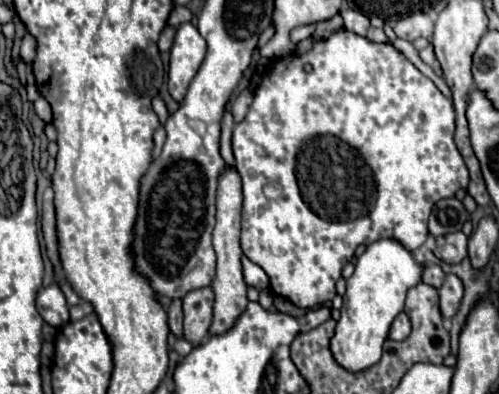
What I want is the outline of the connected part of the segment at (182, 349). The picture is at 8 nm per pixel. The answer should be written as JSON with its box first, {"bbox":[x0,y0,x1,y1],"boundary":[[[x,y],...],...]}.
{"bbox":[168,333,192,357],"boundary":[[[170,333],[170,337],[168,337],[168,345],[170,345],[170,347],[172,347],[180,357],[188,355],[190,349],[192,349],[190,343],[184,343],[184,339],[178,339],[174,333]]]}

